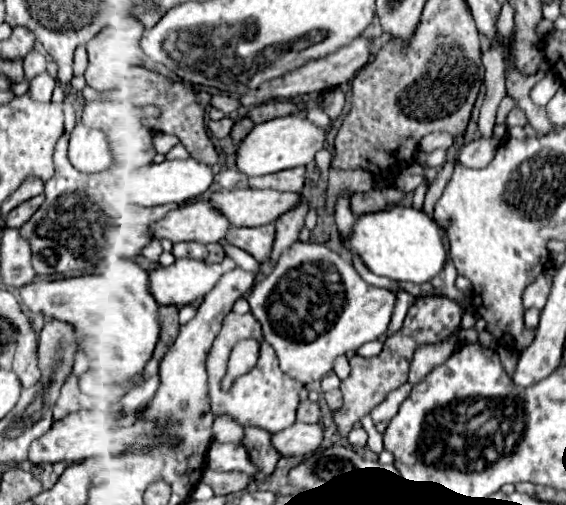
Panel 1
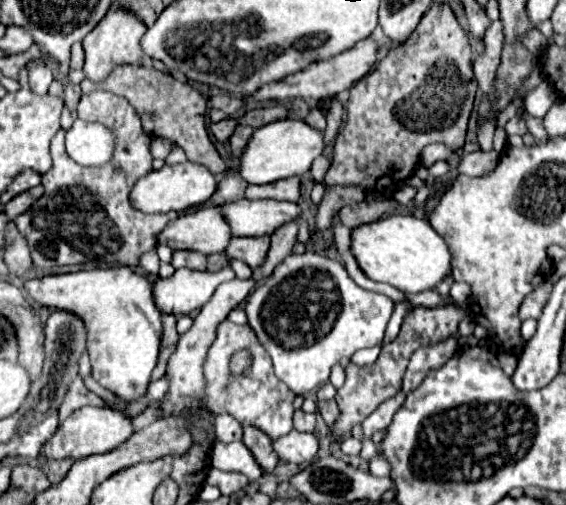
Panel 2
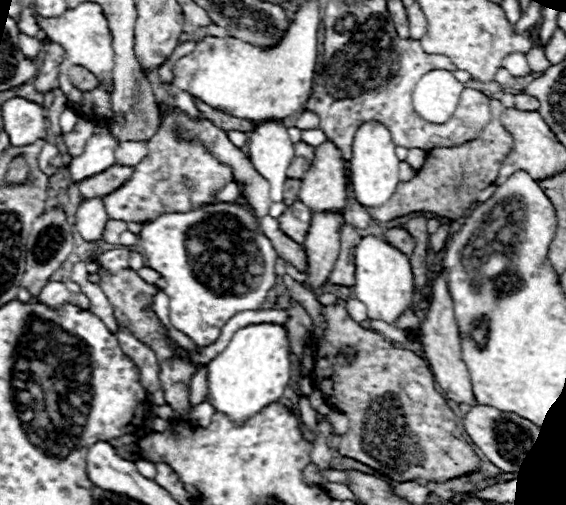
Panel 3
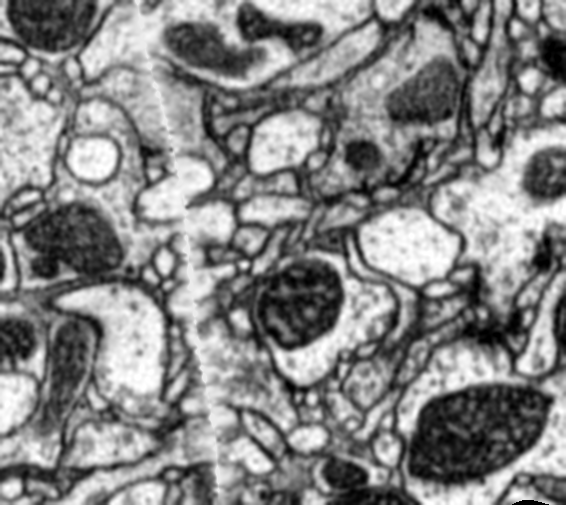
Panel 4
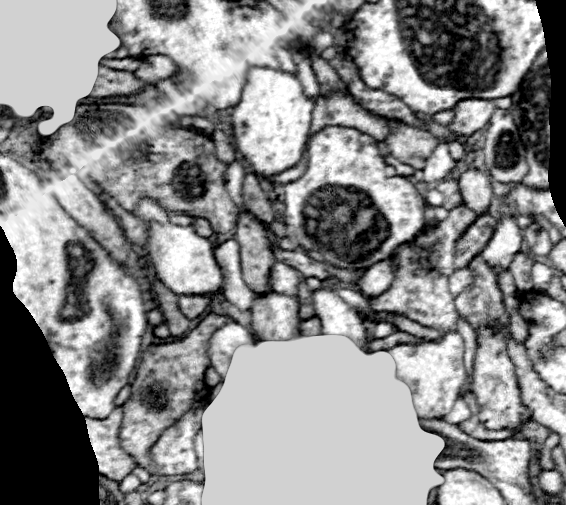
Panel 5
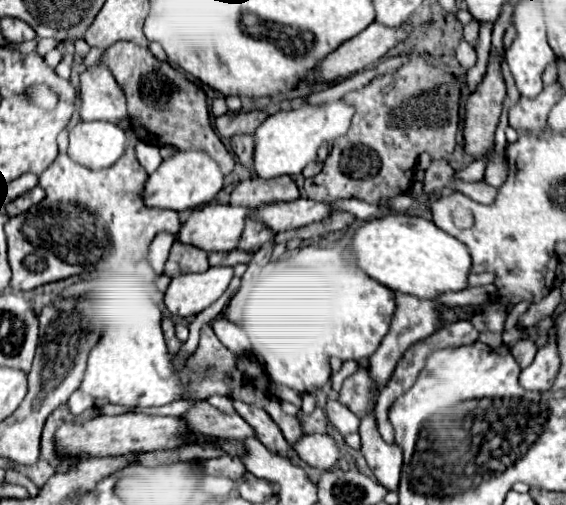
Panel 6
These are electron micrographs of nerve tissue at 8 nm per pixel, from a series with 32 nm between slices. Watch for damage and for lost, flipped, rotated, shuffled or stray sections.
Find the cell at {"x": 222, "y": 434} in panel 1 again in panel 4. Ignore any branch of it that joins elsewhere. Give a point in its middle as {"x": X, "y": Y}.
{"x": 226, "y": 418}

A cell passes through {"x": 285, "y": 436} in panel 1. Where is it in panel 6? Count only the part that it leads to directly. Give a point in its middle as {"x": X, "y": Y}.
{"x": 319, "y": 451}

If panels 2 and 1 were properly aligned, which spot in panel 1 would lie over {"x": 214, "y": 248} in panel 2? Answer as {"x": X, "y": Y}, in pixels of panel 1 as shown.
{"x": 216, "y": 237}

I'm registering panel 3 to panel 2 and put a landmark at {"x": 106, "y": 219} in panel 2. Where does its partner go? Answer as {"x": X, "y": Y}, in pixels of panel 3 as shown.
{"x": 360, "y": 90}

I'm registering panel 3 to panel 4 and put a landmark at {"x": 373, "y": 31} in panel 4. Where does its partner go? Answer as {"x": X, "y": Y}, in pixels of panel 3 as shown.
{"x": 463, "y": 400}

